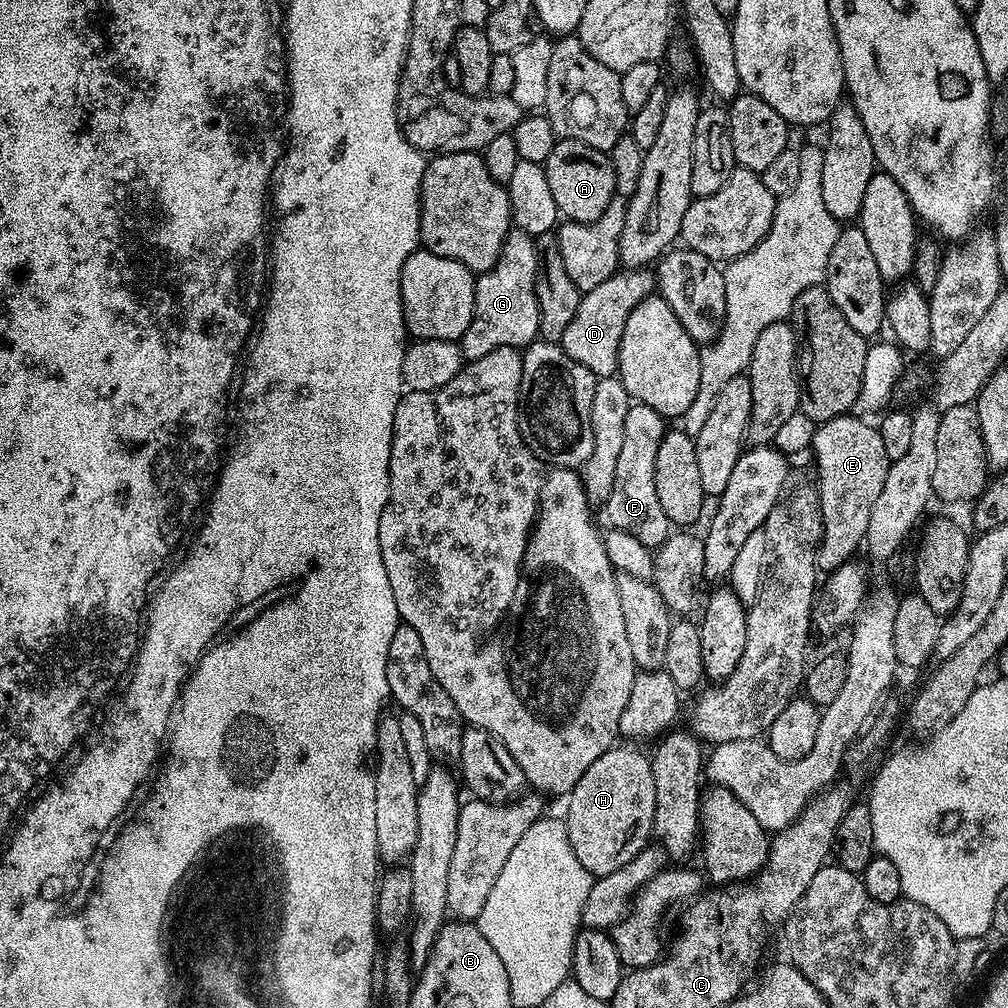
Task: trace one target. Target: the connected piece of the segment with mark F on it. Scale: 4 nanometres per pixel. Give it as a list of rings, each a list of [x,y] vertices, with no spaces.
[[[633,403],[626,414],[626,434],[622,438],[622,455],[618,457],[618,474],[616,488],[610,494],[606,505],[608,524],[618,530],[626,530],[626,534],[634,534],[638,542],[647,548],[656,550],[666,543],[670,535],[670,522],[666,514],[662,514],[662,505],[658,503],[658,490],[654,490],[654,462],[658,462],[658,442],[662,442],[666,431],[665,417],[658,414],[658,410],[650,410],[650,406]]]

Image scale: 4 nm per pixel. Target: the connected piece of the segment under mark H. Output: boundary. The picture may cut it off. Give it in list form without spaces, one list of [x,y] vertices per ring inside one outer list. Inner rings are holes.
[[[614,746],[578,778],[578,782],[573,786],[572,791],[567,793],[568,816],[566,823],[568,826],[568,837],[570,846],[574,846],[574,854],[578,854],[578,862],[586,866],[586,870],[594,878],[614,874],[614,870],[622,870],[626,862],[630,862],[643,848],[649,847],[654,833],[654,770],[652,761],[647,755],[643,756],[639,752],[639,747],[620,748]]]

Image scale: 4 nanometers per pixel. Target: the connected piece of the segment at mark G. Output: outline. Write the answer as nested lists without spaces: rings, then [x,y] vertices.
[[[515,226],[508,229],[508,237],[504,243],[504,249],[502,254],[498,258],[498,262],[490,270],[479,273],[476,276],[476,289],[474,290],[474,314],[472,315],[472,321],[470,326],[466,326],[466,330],[461,334],[458,341],[460,346],[460,353],[463,354],[465,361],[477,360],[483,358],[485,354],[490,354],[490,350],[498,350],[499,348],[519,348],[521,350],[528,347],[539,337],[540,334],[540,311],[538,310],[538,294],[536,293],[536,276],[540,273],[540,254],[536,246],[534,237],[530,234],[526,234],[526,230],[517,228]]]

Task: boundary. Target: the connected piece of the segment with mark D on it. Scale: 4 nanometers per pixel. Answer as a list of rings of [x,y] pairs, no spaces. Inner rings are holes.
[[[648,268],[617,270],[606,282],[581,295],[578,314],[574,314],[570,326],[566,326],[566,334],[562,334],[558,341],[560,347],[570,354],[570,358],[574,358],[574,362],[582,362],[582,366],[586,366],[598,378],[617,375],[618,350],[622,330],[626,330],[626,318],[630,318],[630,310],[634,310],[638,302],[653,295],[655,288],[655,275]]]

